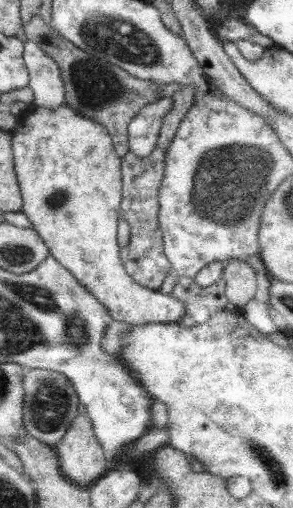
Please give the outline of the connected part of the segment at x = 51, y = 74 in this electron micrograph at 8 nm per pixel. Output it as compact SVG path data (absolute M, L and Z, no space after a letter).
M35 42L25 43L24 64L34 93L33 105L54 110L66 103L59 66Z

